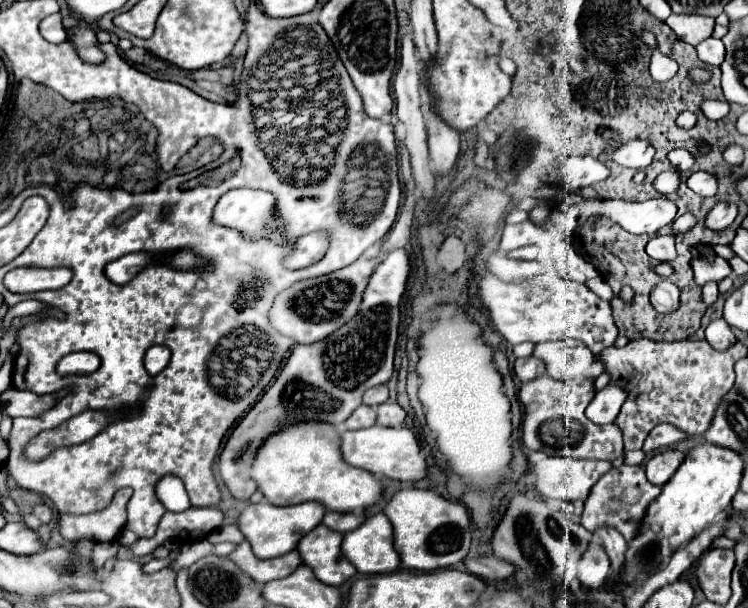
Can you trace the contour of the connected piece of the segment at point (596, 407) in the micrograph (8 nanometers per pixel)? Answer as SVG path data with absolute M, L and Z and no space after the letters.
M606 385L602 391L596 393L592 403L586 407L586 417L590 421L594 421L596 425L614 423L614 419L620 413L620 407L624 405L626 397L628 397L628 393L622 387Z

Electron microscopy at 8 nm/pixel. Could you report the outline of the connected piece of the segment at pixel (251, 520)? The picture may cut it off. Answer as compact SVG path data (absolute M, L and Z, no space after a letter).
M316 501L290 505L290 507L278 507L272 503L258 503L258 505L248 505L240 513L236 525L242 531L242 535L246 537L246 541L250 541L252 551L258 559L272 559L272 557L278 557L278 555L284 555L284 553L296 549L296 543L308 531L312 531L316 525L320 525L324 513L326 513L326 507Z

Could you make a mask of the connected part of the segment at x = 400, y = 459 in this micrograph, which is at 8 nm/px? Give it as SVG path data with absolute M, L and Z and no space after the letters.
M374 425L374 427L358 429L358 431L342 431L340 441L342 441L340 443L342 457L352 467L360 467L370 473L386 475L396 481L418 481L426 475L426 463L424 463L424 457L420 455L418 441L414 433L406 427Z

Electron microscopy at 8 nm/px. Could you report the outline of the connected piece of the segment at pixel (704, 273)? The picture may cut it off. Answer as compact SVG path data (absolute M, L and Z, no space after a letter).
M714 253L706 255L706 257L696 257L696 263L692 263L694 267L694 279L698 285L704 285L706 281L720 281L724 277L732 275L730 263L722 257L716 257Z

